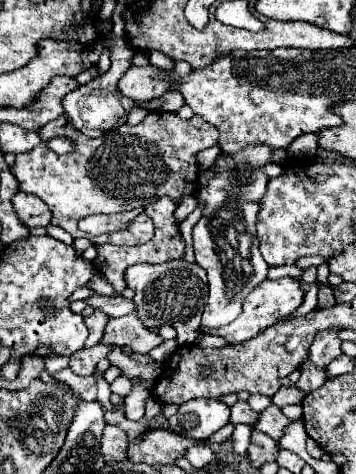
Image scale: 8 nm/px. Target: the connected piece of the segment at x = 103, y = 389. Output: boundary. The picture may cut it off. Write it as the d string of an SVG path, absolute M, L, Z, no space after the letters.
M95 373L93 375L95 377L95 381L97 381L97 399L105 405L105 407L109 407L109 395L111 395L111 389L109 389L109 383L105 381L105 377L103 375L99 375L99 373Z

